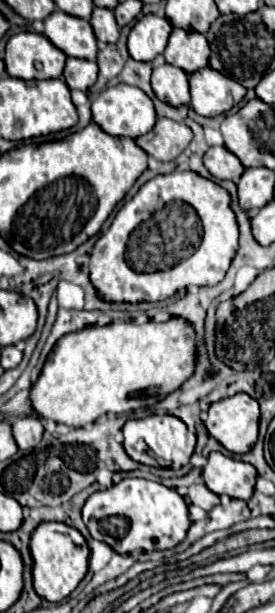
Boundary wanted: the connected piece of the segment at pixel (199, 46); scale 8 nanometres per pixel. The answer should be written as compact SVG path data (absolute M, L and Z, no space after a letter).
M174 28L162 56L168 64L184 70L186 74L192 74L192 72L208 66L210 46L208 46L206 38L198 32L188 34L182 28Z

